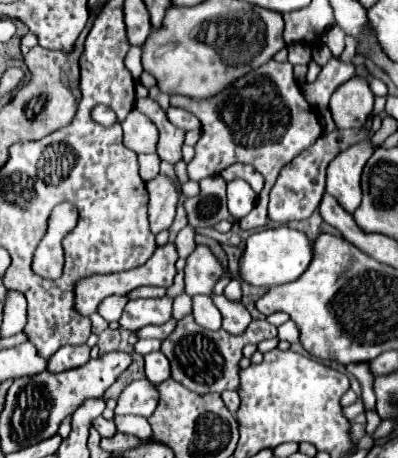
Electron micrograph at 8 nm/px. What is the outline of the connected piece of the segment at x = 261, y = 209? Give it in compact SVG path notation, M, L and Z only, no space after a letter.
M270 60L262 68L252 70L250 74L246 74L246 78L240 78L226 92L222 92L210 100L190 100L186 96L172 96L170 106L192 112L200 120L200 126L202 126L202 136L200 136L198 144L194 146L196 156L188 164L188 176L192 180L200 180L200 178L208 178L208 176L216 174L216 160L228 160L228 158L234 158L236 162L252 164L264 176L264 188L258 196L256 208L238 222L243 230L259 229L266 225L268 222L268 216L266 216L268 214L268 192L274 186L280 170L290 160L294 160L294 156L298 156L298 152L304 152L306 148L310 148L310 144L314 144L314 140L318 140L318 136L322 136L322 124L318 120L318 114L306 102L298 84L294 82L290 62L278 64L278 62Z

